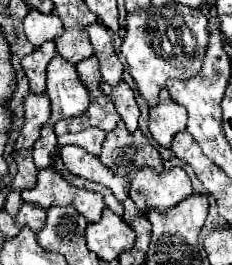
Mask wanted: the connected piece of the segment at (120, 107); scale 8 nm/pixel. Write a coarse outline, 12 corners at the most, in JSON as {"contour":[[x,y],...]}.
{"contour":[[125,81],[101,91],[113,101],[129,131],[137,129],[139,107]]}

